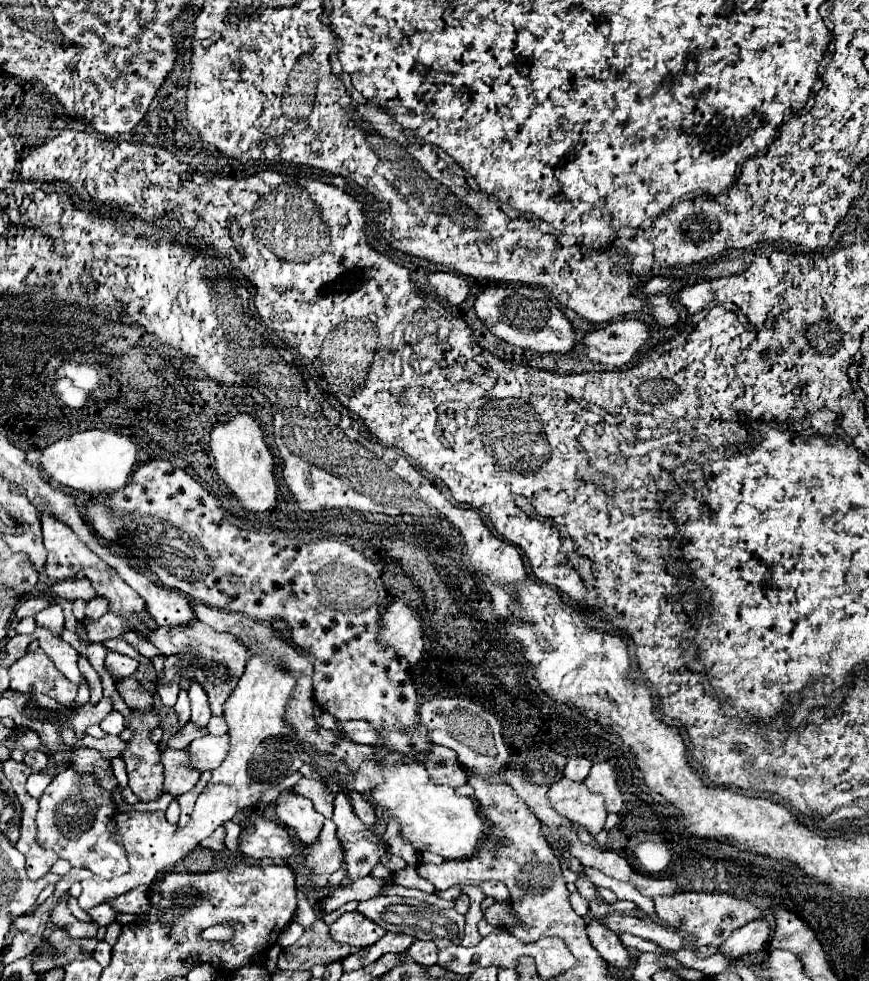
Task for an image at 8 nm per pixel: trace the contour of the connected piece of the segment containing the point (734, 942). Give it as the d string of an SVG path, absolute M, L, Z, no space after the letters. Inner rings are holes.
M753 920L749 924L745 924L743 928L737 928L719 948L719 952L727 958L727 960L739 960L745 954L753 954L759 952L765 942L769 940L771 928L765 920Z

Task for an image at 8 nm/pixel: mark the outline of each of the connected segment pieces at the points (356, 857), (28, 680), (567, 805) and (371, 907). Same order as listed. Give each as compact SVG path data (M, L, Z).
M337 794L335 812L331 818L337 826L337 840L345 844L347 878L361 878L371 872L379 858L387 852L381 838L373 836L369 828L353 814L351 802L345 794Z
M41 648L27 652L9 668L11 688L21 694L45 694L59 704L71 704L77 696L77 685L69 682L43 654Z
M567 778L549 788L549 804L573 824L583 826L591 836L601 832L607 818L603 796L589 792L583 782L571 782Z
M377 896L371 900L359 902L357 912L361 912L363 916L373 920L387 932L401 932L401 934L409 934L417 940L431 940L431 942L435 942L437 948L457 946L463 940L465 916L461 916L457 910L441 910L427 902L409 900L409 898L401 898L401 896Z

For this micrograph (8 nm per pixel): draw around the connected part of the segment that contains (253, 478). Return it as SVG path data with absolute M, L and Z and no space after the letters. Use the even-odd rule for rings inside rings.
M239 414L231 422L213 428L211 432L211 454L215 458L215 470L219 478L227 484L231 494L241 502L245 512L265 512L277 504L275 486L275 460L265 446L265 434L253 416Z

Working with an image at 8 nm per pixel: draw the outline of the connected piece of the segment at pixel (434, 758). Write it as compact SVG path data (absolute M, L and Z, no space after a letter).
M433 746L433 752L423 766L437 784L449 784L451 788L467 784L467 772L465 768L461 768L461 764L457 762L457 754L451 748Z

